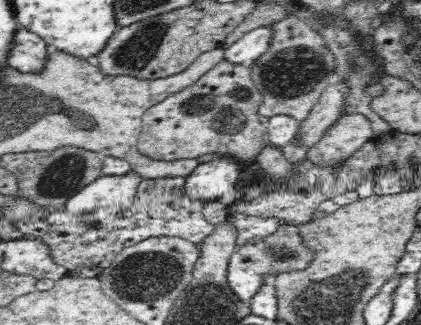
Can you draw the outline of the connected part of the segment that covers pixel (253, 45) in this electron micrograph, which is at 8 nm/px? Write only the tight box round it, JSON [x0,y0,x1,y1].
[224,26,274,66]

